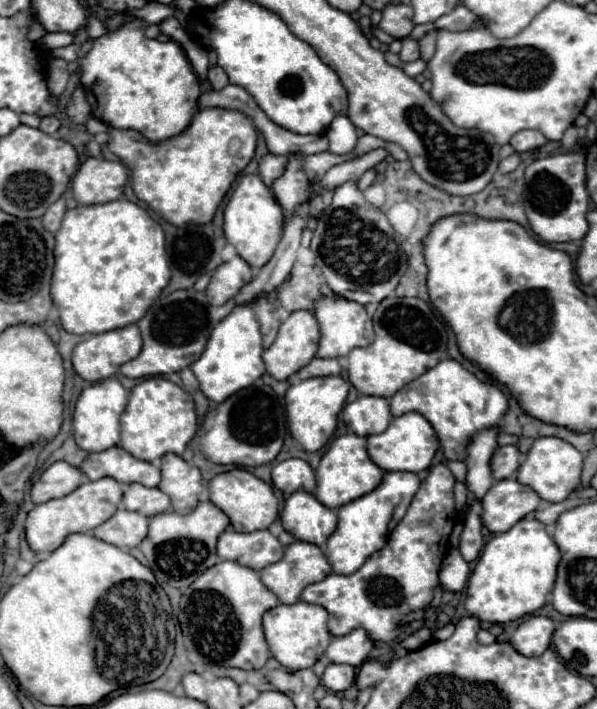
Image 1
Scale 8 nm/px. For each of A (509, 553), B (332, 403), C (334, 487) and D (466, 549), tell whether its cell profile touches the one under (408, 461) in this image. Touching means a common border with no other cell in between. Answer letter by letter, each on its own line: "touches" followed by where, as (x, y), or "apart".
A: apart
B: apart
C: touches (372, 459)
D: apart

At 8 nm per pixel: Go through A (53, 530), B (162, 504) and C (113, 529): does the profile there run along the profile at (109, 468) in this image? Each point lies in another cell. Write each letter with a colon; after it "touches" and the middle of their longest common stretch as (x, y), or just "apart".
A: touches (108, 476)
B: touches (147, 485)
C: apart

